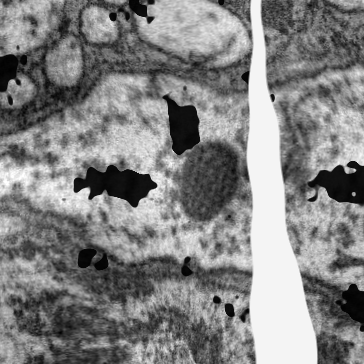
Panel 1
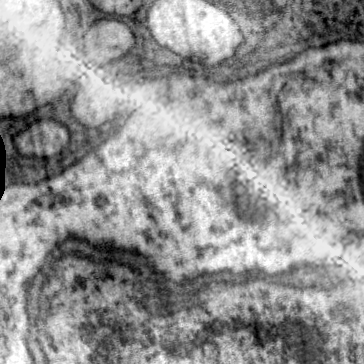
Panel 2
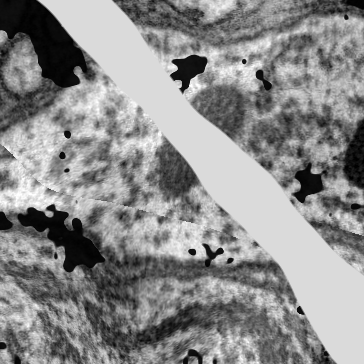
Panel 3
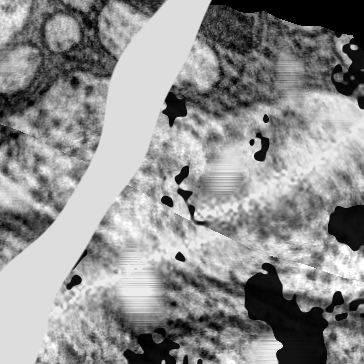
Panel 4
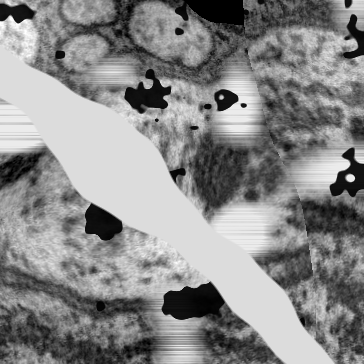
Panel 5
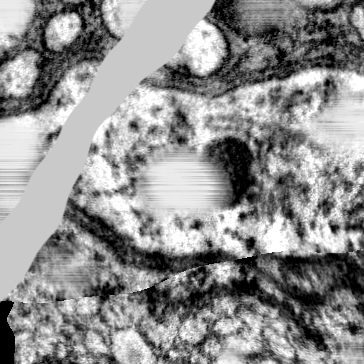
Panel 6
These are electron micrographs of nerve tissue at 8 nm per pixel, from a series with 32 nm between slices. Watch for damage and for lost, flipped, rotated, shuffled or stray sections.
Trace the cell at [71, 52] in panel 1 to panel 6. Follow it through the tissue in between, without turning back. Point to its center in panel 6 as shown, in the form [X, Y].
[15, 78]

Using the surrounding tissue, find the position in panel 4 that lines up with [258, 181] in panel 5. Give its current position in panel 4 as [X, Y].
[273, 220]

